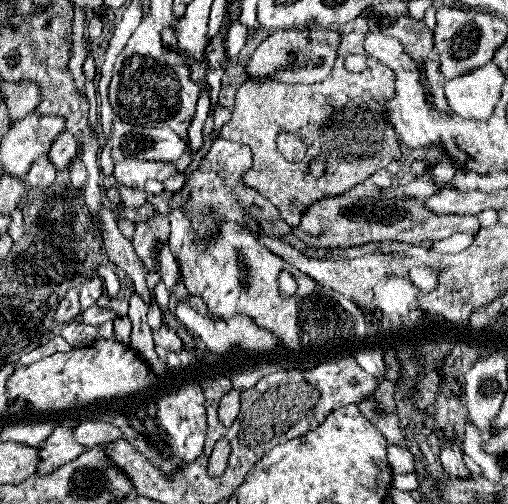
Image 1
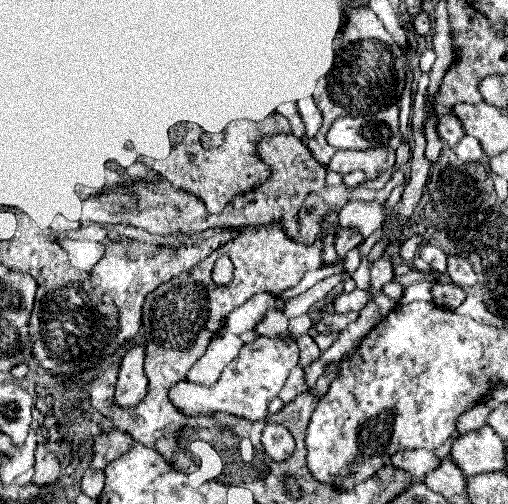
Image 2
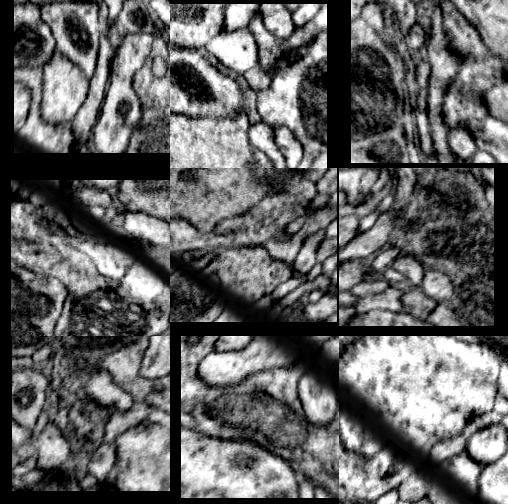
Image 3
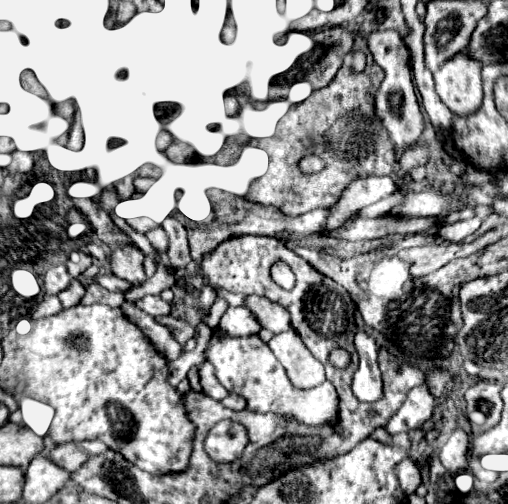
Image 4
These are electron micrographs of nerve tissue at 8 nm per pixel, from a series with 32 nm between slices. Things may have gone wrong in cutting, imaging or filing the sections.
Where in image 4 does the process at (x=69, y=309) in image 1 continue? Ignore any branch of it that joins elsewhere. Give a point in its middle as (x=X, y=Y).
(x=57, y=279)

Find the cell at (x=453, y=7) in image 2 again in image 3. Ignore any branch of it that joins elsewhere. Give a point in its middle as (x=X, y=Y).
(x=481, y=69)

